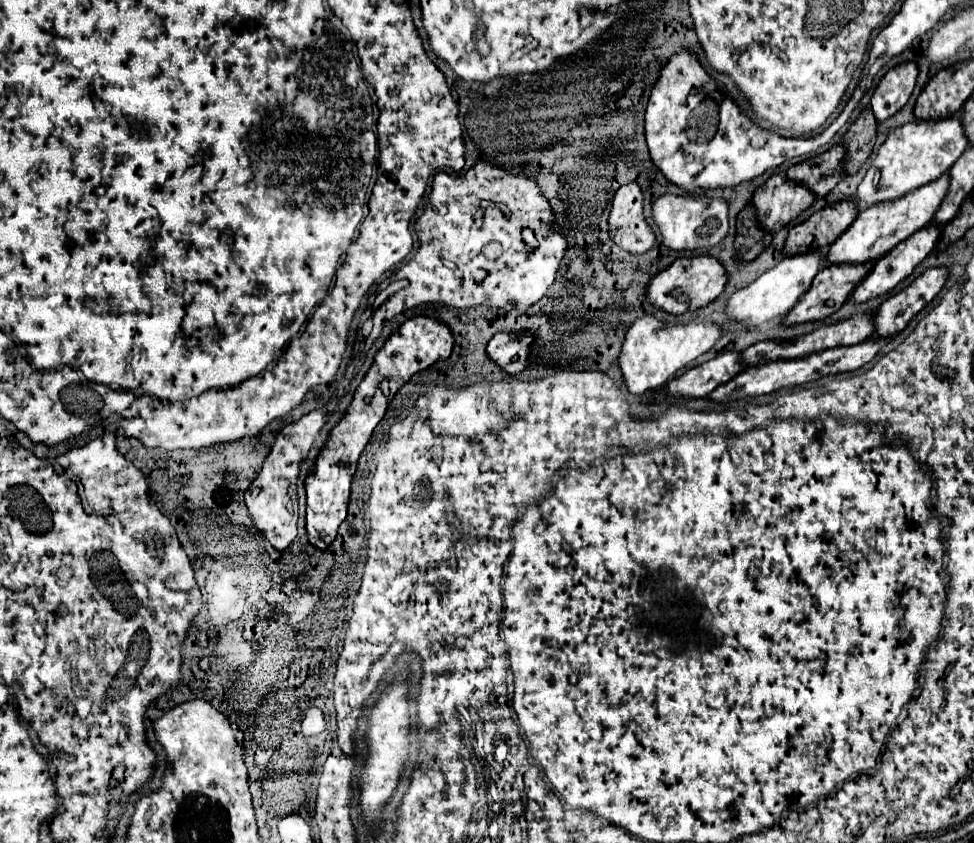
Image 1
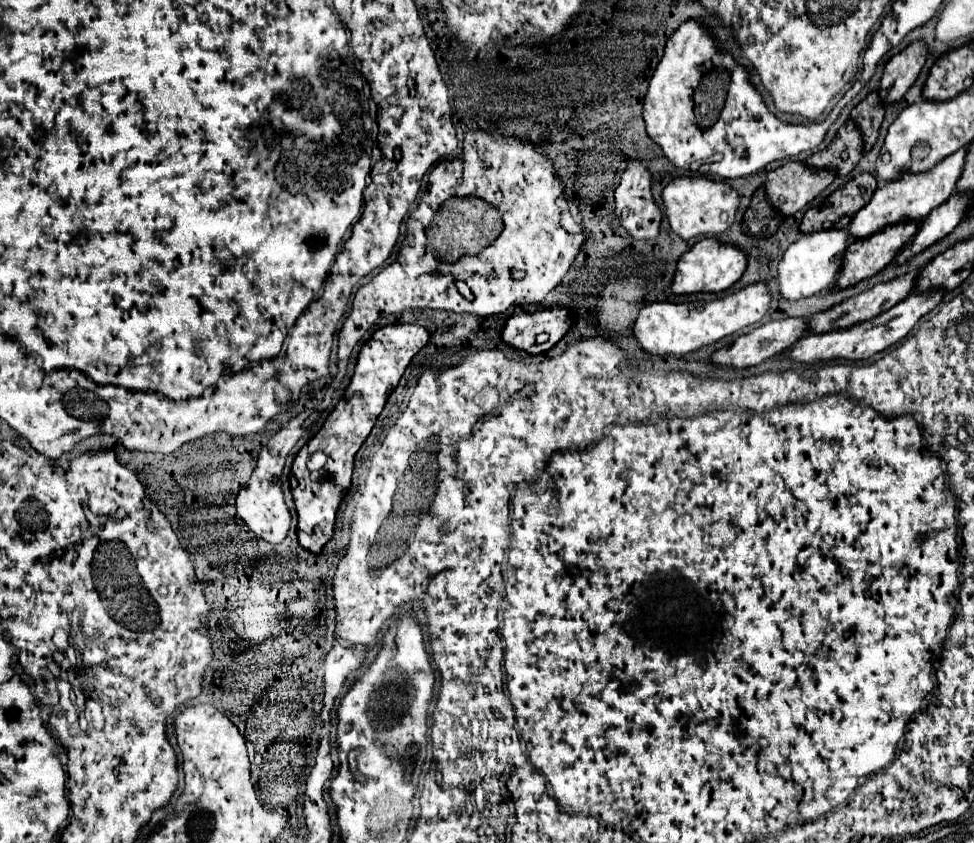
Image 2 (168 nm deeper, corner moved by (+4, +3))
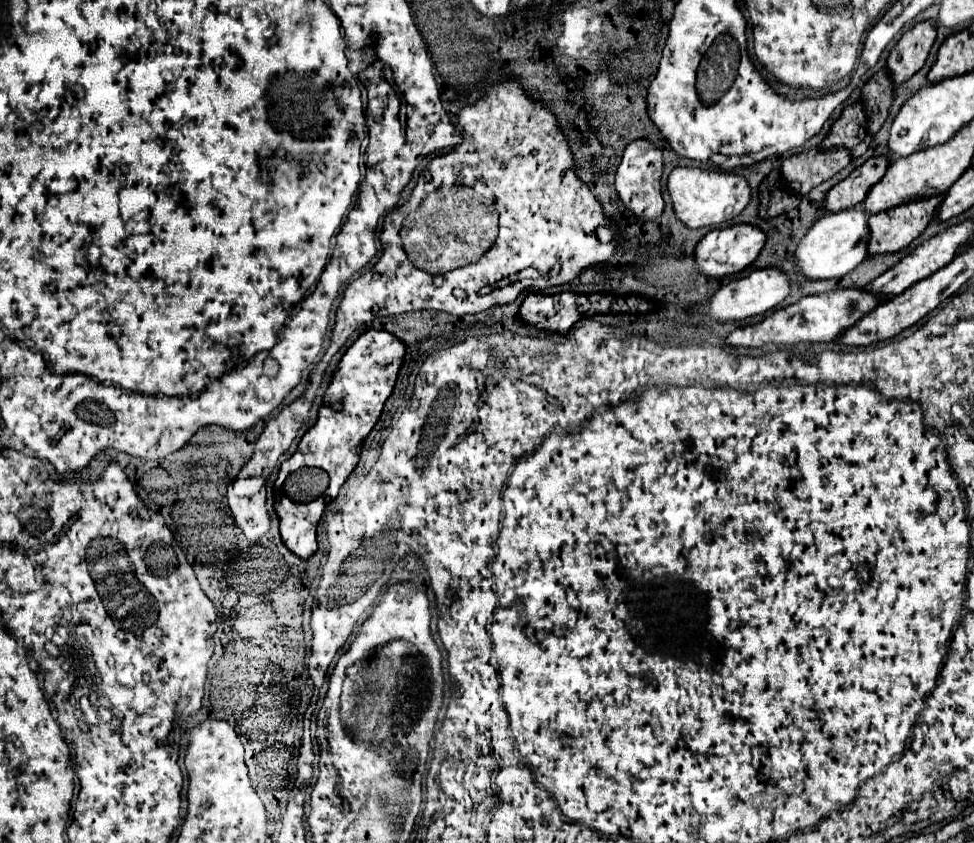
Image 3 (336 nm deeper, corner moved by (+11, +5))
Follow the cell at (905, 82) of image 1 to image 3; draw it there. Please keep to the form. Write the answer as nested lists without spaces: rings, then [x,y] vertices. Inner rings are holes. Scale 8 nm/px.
[[[923,21],[917,23],[899,39],[899,43],[891,49],[887,57],[887,69],[895,85],[905,83],[909,77],[913,77],[913,73],[921,69],[935,41],[935,35],[937,35],[935,23]]]

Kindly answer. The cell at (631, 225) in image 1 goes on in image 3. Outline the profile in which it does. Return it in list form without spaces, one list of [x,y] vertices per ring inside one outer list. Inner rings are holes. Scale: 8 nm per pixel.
[[[641,139],[641,141],[633,141],[627,145],[621,165],[617,167],[617,177],[615,177],[615,189],[619,199],[623,201],[623,205],[627,207],[627,211],[639,219],[639,221],[657,221],[663,213],[663,197],[661,197],[661,173],[663,173],[663,157],[661,151]]]

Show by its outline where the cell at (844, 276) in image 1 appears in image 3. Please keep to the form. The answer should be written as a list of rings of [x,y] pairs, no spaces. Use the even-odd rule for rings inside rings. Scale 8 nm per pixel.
[[[943,195],[921,199],[869,217],[867,255],[873,257],[905,249],[931,223],[941,199]]]

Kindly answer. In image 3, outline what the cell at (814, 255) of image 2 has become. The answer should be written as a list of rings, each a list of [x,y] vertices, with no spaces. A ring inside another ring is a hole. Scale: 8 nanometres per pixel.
[[[861,205],[839,211],[827,213],[819,217],[813,227],[805,233],[797,249],[793,251],[793,267],[799,275],[811,281],[827,281],[827,279],[841,279],[849,271],[853,271],[865,259],[865,241],[867,241],[867,219],[869,215],[863,211]]]

